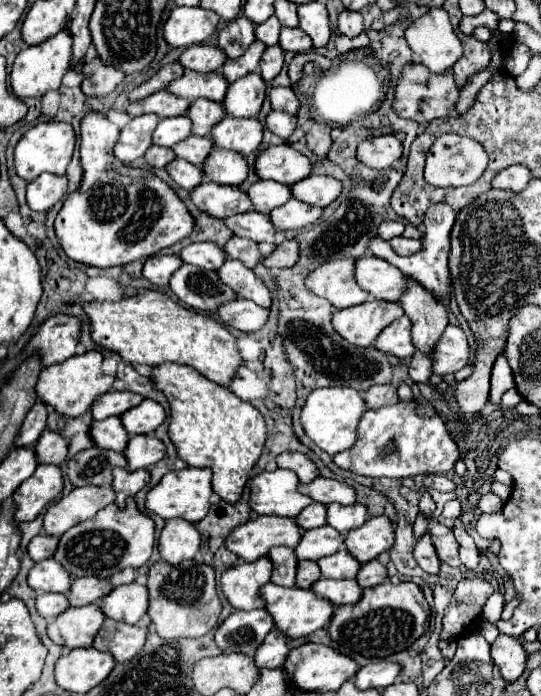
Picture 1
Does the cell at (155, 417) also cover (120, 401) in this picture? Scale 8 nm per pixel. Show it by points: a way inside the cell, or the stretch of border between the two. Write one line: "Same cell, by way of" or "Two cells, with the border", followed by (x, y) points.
Two cells, with the border (120, 417), (124, 412), (135, 408), (138, 404), (142, 403), (142, 400), (146, 399)

